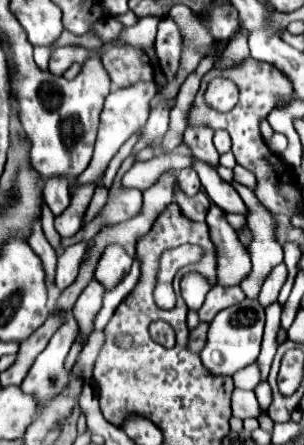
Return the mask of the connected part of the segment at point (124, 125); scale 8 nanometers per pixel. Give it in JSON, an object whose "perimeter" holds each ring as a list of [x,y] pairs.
{"perimeter":[[[137,82],[137,84],[131,84],[127,88],[121,88],[117,92],[111,92],[105,100],[105,108],[101,112],[101,124],[99,124],[99,136],[97,136],[97,144],[95,144],[95,156],[91,160],[91,164],[87,166],[87,172],[83,172],[77,180],[77,184],[69,190],[69,194],[73,196],[75,190],[83,184],[93,184],[97,182],[109,160],[117,154],[117,150],[127,142],[127,138],[135,132],[135,128],[143,128],[145,122],[147,122],[147,116],[149,116],[149,102],[153,100],[155,96],[155,82]]]}

